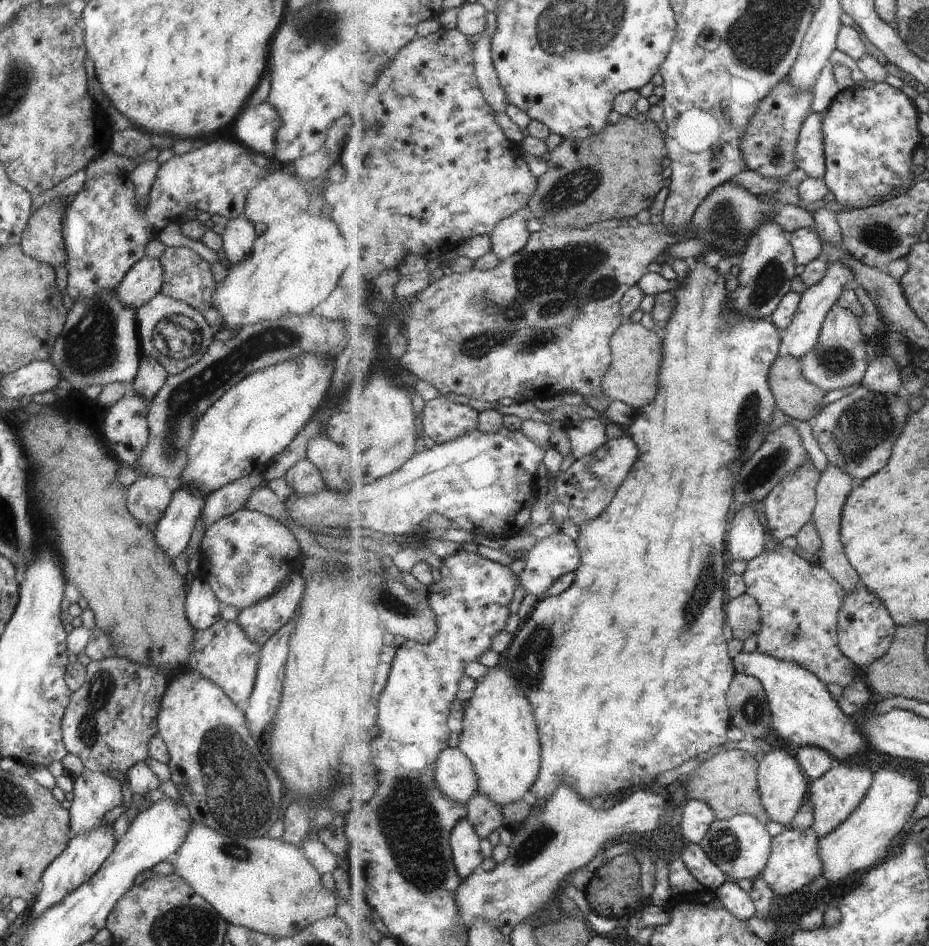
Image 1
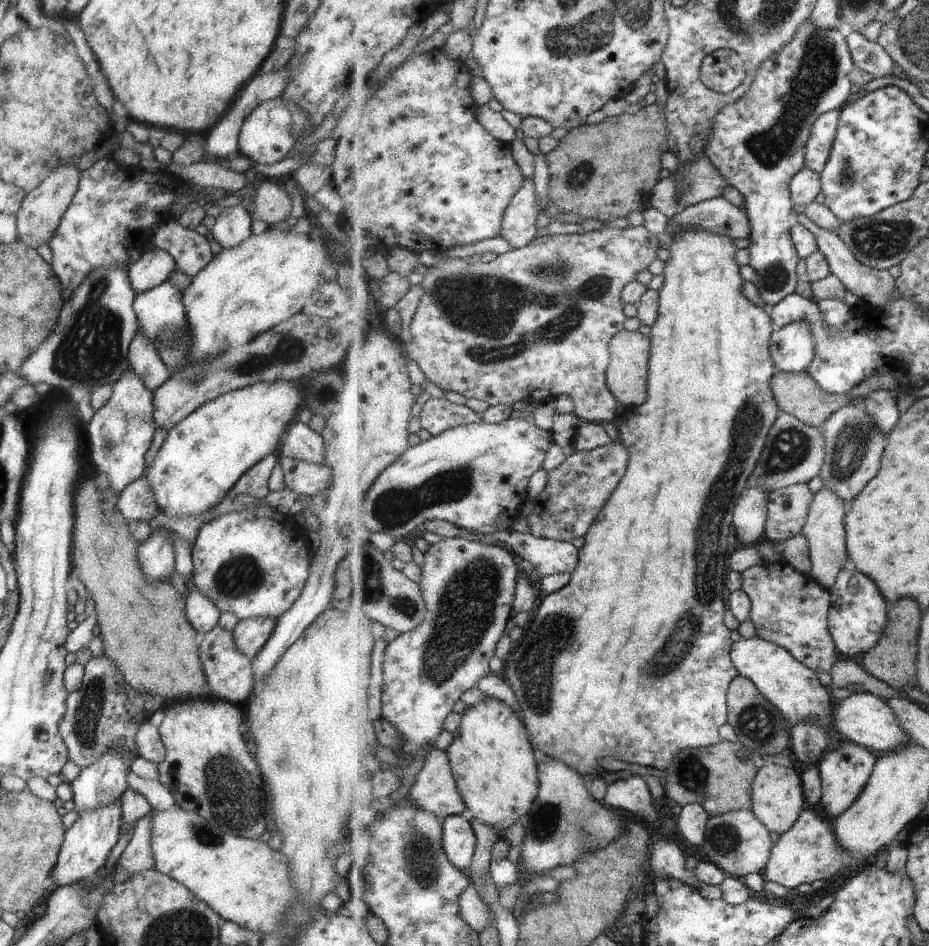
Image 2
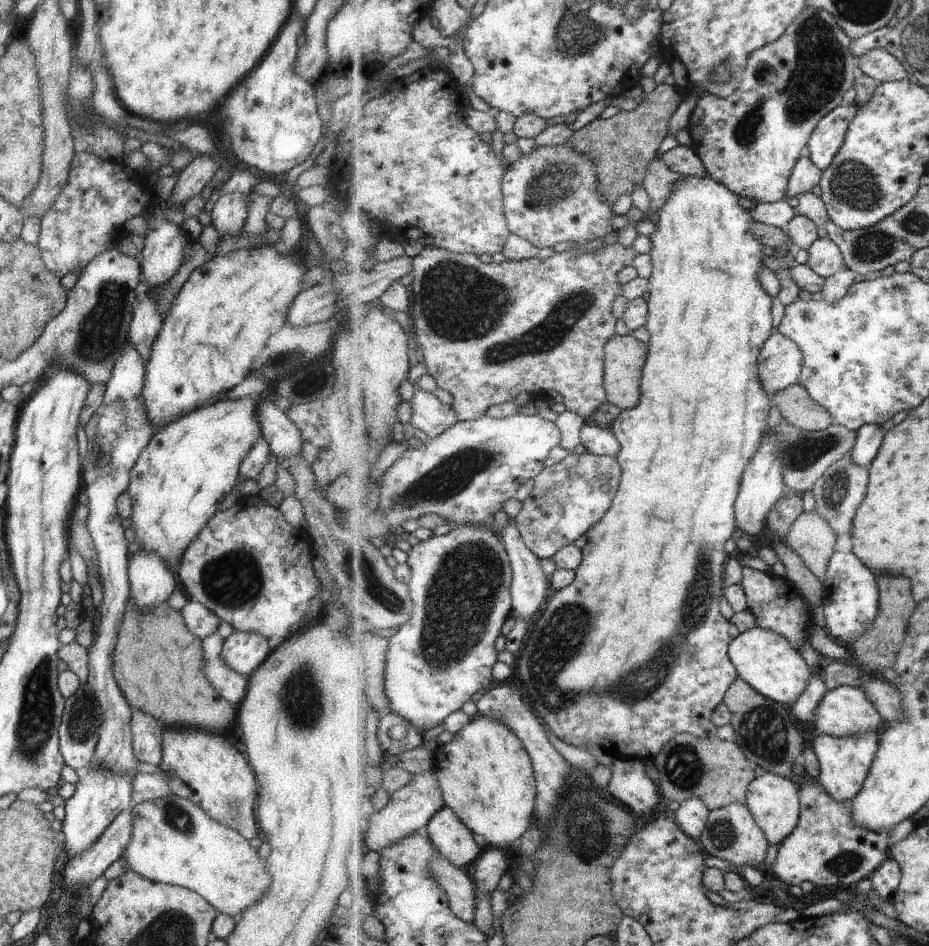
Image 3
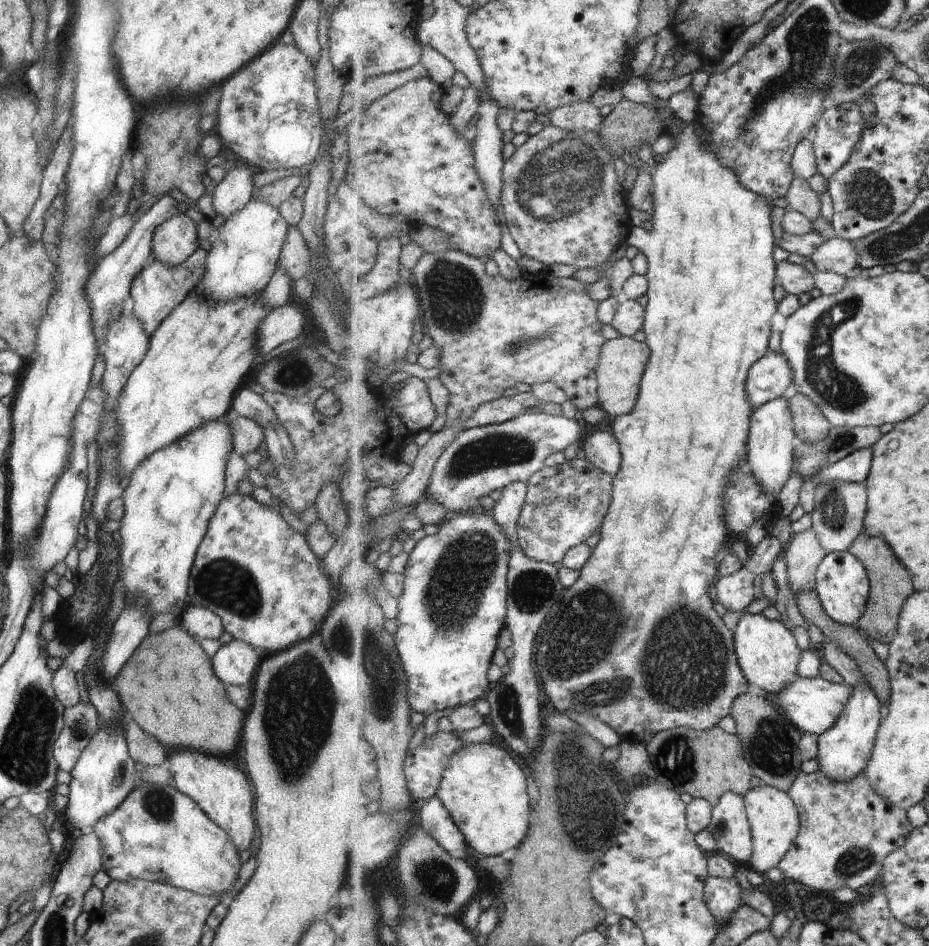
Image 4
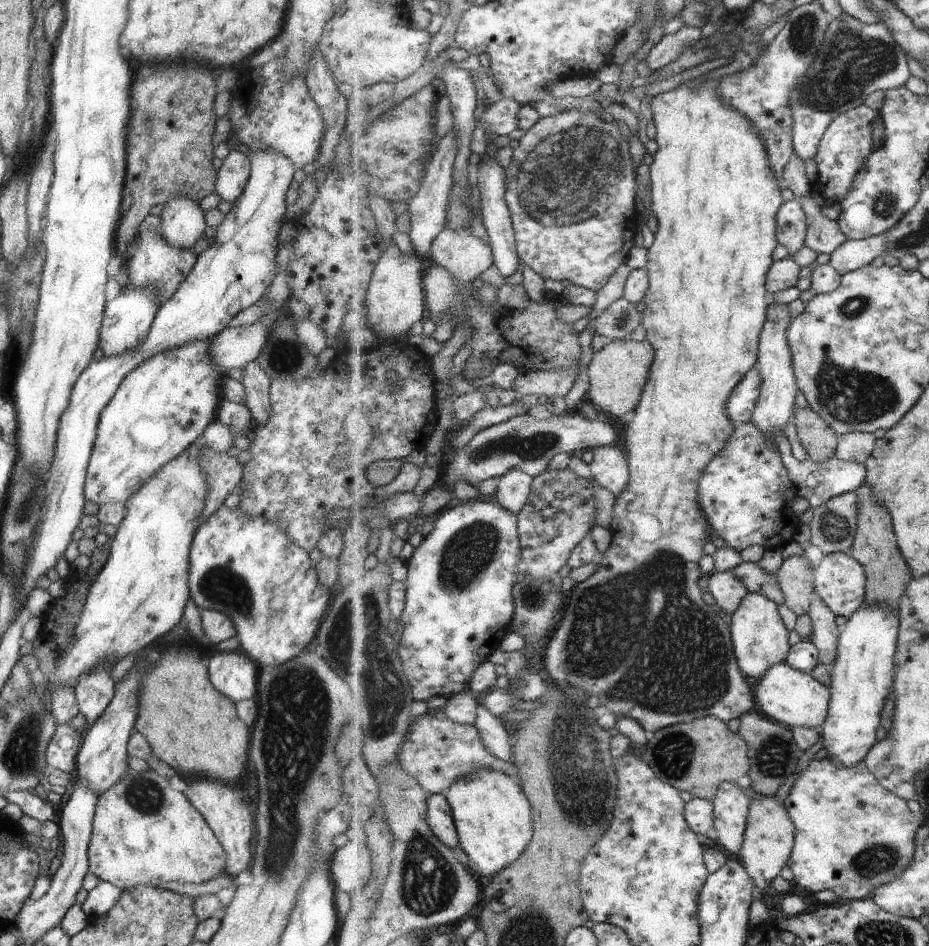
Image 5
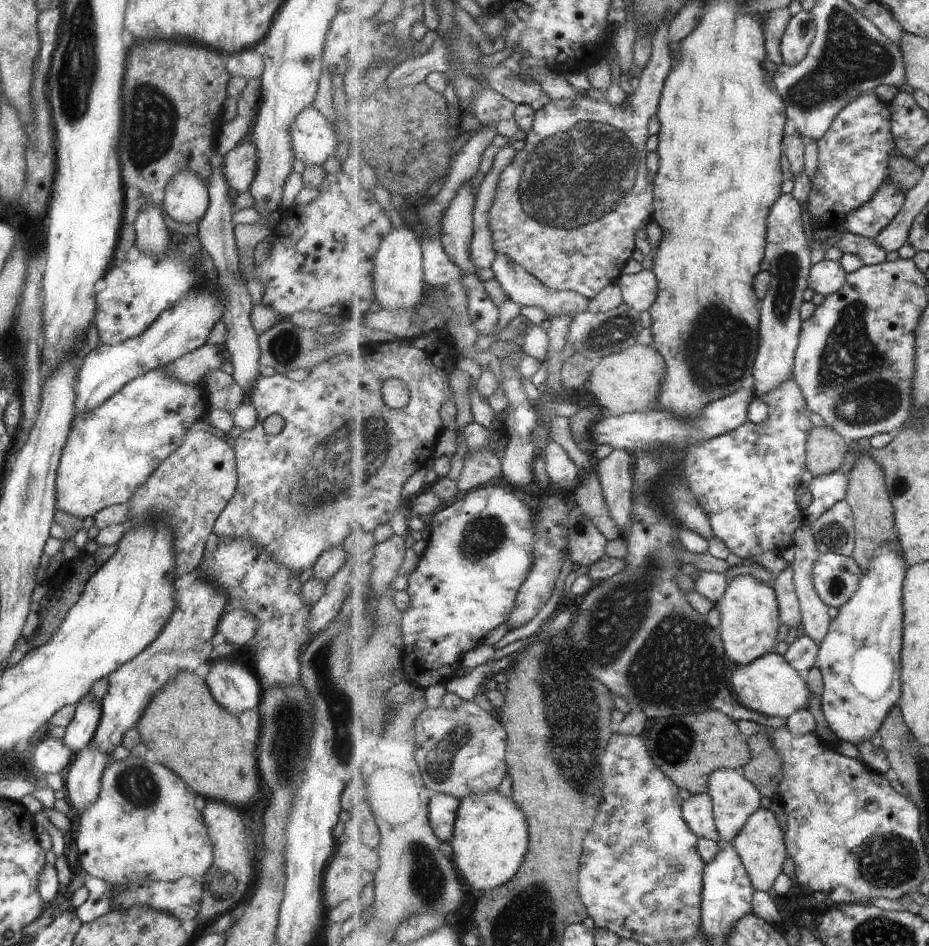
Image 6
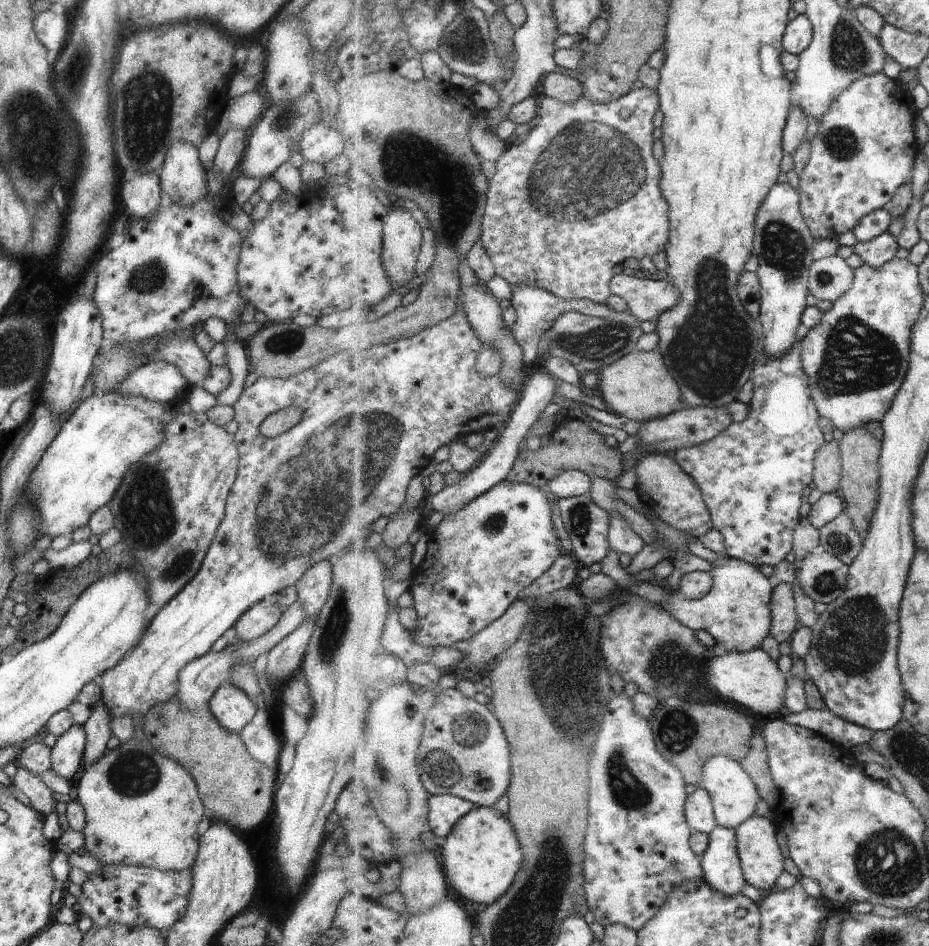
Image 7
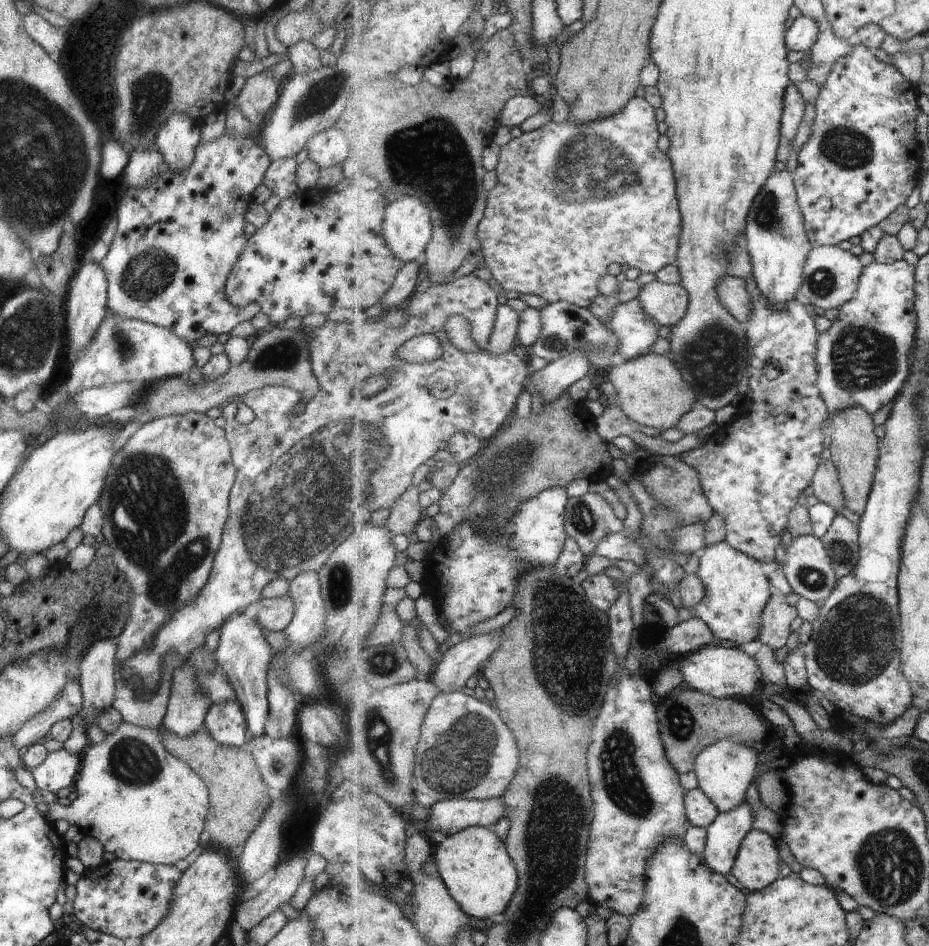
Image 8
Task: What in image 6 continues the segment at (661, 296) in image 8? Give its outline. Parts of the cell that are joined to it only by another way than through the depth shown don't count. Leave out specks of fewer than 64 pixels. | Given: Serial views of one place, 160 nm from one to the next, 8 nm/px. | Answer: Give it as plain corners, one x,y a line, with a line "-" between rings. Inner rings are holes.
642,270
635,275
623,274
617,282
624,303
642,312
651,310
659,294
659,280
652,270

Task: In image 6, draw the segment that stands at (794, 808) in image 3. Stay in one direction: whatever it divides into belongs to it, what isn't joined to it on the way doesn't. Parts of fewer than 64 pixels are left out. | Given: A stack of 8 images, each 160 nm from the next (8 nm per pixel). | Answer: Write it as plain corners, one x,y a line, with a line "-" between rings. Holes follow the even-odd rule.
760,808
758,812
755,812
743,831
735,836
733,846
741,856
741,861
756,890
768,892
773,889
775,880
783,874
783,864
787,860
788,853
785,839
786,832
781,830
777,816
767,808

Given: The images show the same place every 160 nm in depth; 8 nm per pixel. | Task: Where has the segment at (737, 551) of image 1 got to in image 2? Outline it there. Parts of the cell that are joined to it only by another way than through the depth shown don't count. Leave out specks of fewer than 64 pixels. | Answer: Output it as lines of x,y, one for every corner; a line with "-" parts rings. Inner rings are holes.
748,487
736,504
736,538
745,545
756,546
766,535
770,493
762,488

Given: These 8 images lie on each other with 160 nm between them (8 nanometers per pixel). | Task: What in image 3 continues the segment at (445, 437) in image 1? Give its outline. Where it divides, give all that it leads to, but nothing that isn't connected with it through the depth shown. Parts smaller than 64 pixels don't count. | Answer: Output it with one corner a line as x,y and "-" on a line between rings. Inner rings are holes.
415,387
411,400
410,423
422,429
428,438
443,434
460,422
460,416
452,405
445,404
433,391

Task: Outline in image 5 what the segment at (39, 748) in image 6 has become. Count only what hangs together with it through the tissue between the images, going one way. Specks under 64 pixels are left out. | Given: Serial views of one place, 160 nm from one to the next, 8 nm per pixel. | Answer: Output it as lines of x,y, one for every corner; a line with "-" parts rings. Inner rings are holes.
68,723
56,726
45,749
45,762
49,770
62,770
73,774
76,768
75,757
82,741
84,729
71,728

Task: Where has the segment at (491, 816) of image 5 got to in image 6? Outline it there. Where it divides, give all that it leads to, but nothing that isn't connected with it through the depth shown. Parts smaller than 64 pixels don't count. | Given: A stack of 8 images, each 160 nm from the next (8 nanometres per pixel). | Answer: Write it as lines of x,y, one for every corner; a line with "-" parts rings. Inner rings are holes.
498,790
461,799
451,845
453,861
463,882
481,892
501,888
509,882
523,866
529,850
529,832
527,819
518,804

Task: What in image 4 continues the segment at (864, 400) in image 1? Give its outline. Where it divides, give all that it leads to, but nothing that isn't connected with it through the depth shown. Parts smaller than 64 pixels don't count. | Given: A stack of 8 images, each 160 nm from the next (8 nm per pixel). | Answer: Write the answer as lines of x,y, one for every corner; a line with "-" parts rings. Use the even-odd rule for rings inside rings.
819,483
815,486
815,506
811,511
812,527
820,543
829,553
849,551
864,532
864,520
868,511
868,492
865,483

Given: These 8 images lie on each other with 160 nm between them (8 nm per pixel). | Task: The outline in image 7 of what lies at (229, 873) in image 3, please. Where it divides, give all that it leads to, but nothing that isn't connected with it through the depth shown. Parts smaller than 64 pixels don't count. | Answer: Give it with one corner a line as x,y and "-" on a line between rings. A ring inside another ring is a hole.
143,736
120,742
115,749
107,749
92,765
81,769
77,779
77,800
84,810
83,854
67,856
70,867
90,874
102,866
147,867
158,871
180,871
189,868
198,849
197,824
206,815
196,784
191,775
176,762
171,762
155,750

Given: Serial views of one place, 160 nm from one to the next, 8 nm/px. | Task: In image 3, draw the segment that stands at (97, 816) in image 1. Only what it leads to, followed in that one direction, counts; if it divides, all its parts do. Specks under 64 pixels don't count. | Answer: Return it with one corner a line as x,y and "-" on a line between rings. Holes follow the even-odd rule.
126,340
106,382
103,400
84,425
88,443
85,457
80,463
82,488
88,498
85,524
97,555
98,580
103,590
103,600
98,608
99,624
93,630
93,640
86,649
88,662
86,683
97,697
102,716
98,741
90,760
95,767
103,767
119,775
134,775
138,760
132,751
132,734
129,726
131,708
119,690
112,673
112,650
123,606
130,596
126,573
129,555
126,547
129,543
123,537
122,517
116,511
115,503
117,497
129,484
131,467
154,433
141,408
140,392
143,381
144,362

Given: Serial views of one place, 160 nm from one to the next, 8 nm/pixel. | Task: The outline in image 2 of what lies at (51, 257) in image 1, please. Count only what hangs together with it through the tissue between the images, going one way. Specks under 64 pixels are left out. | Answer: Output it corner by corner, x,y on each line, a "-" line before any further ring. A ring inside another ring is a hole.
63,159
52,173
49,173
33,190
26,193
21,199
16,214
16,233
23,244
36,249
39,245
48,242
61,220
61,215
74,196
79,177
80,173
77,172
76,167
69,165
67,160

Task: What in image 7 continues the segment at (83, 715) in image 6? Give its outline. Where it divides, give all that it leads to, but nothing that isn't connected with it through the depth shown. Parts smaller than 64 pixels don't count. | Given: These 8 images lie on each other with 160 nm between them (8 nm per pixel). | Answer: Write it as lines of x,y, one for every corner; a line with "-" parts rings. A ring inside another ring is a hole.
72,725
61,736
57,737
56,742
50,748
51,768
55,774
65,780
73,778
75,772
82,769
82,754
86,738
81,725

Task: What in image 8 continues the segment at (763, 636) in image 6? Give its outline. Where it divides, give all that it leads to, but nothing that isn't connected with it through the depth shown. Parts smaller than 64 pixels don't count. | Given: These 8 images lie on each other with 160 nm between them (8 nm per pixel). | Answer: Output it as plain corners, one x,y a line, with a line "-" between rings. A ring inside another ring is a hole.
726,540
713,546
706,545
699,554
699,569
706,588
706,597
693,606
675,608
670,600
652,592
645,603
658,615
664,628
677,626
680,622
699,618
708,626
717,639
731,640
736,646
743,646
760,637
762,614
775,592
763,566
755,557
735,550

